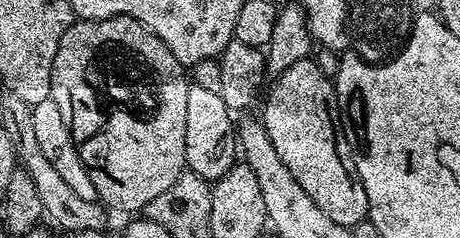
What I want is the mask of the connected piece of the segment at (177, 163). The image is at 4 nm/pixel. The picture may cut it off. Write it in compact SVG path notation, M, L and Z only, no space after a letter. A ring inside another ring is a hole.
M112 17L102 21L77 19L74 20L71 27L67 27L63 39L59 39L59 51L55 51L55 63L51 67L49 95L59 107L59 111L63 111L63 115L69 118L69 130L73 136L73 142L77 144L79 155L83 159L92 181L95 182L95 191L102 206L108 207L110 210L112 210L111 208L122 209L125 213L133 213L136 209L137 212L144 211L147 203L151 203L151 199L156 199L163 191L167 191L167 187L171 187L171 183L175 183L175 179L179 179L179 175L186 172L187 91L190 84L186 66L181 65L179 59L175 59L175 55L171 55L167 43L163 43L163 39L159 39L159 35L155 35L147 26L135 19L130 17Z

